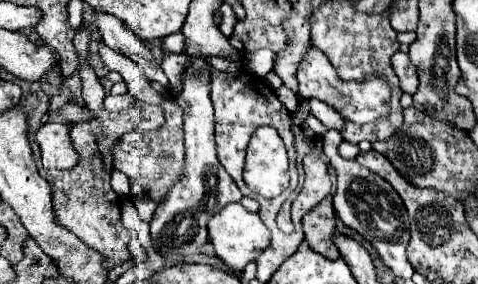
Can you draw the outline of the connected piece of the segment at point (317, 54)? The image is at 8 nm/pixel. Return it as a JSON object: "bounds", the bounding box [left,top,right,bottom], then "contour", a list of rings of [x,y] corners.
{"bounds":[297,46,369,116],"contour":[[[309,46],[307,54],[303,56],[297,70],[297,80],[299,80],[299,96],[323,100],[325,104],[333,106],[341,116],[357,114],[363,104],[363,100],[359,102],[357,94],[365,90],[369,92],[369,84],[363,86],[363,82],[339,80],[327,56],[315,46]]]}

